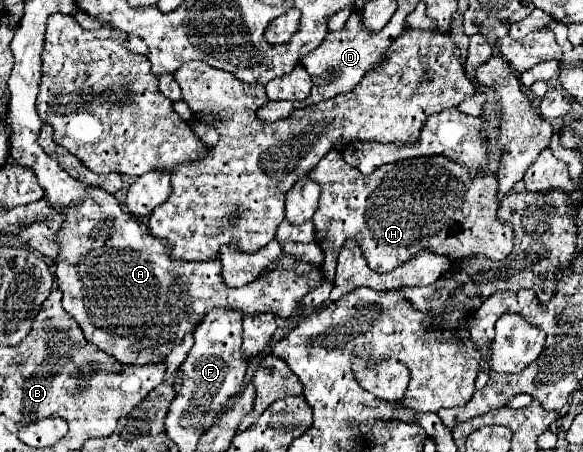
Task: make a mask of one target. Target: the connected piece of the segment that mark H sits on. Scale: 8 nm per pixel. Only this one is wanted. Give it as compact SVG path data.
M332 149L310 171L310 179L318 181L322 187L320 203L312 221L316 227L314 241L320 245L326 257L322 265L322 273L330 281L334 279L338 253L350 237L360 245L362 255L368 261L368 267L378 273L386 273L398 267L400 263L408 261L422 249L428 249L438 255L446 255L450 259L472 257L472 255L504 259L512 251L512 243L514 243L512 227L496 219L496 209L500 201L496 197L498 181L494 173L488 173L488 171L478 173L472 179L466 165L458 165L456 161L450 161L448 157L434 155L434 157L418 157L418 159L388 163L388 165L382 165L372 175L362 175L358 169L354 169L342 159L340 151Z

